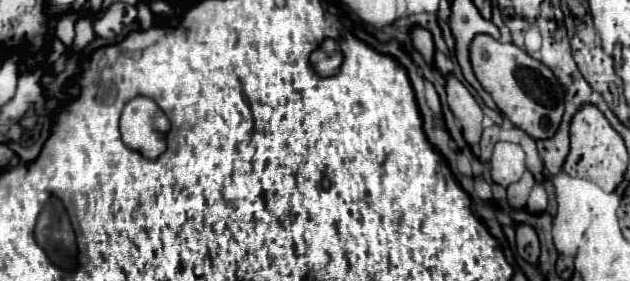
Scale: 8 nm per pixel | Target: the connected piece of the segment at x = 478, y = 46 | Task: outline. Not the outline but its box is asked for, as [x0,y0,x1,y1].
[471,34,565,140]

